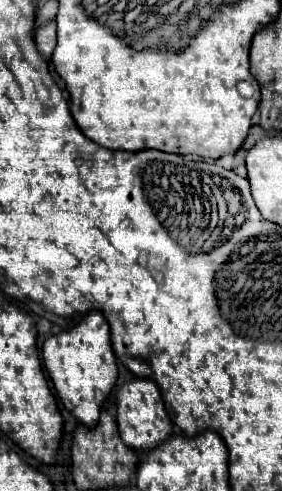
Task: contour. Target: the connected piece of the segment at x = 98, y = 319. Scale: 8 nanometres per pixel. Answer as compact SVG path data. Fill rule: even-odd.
M93 311L77 327L49 337L43 345L43 363L65 409L85 427L95 427L101 405L117 381L117 361L105 317Z

